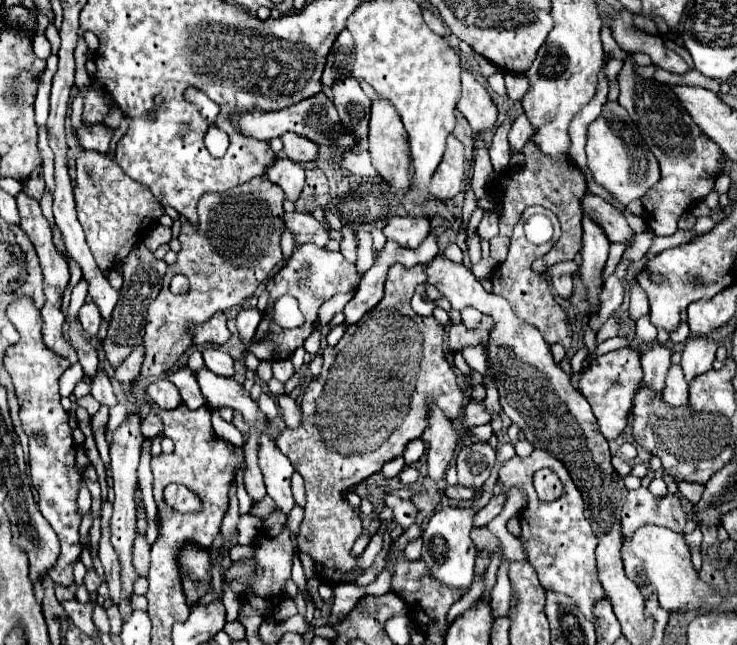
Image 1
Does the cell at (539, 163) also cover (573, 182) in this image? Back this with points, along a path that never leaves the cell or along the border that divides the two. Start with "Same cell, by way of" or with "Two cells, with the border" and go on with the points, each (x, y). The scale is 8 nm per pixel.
Same cell, by way of (558, 171)

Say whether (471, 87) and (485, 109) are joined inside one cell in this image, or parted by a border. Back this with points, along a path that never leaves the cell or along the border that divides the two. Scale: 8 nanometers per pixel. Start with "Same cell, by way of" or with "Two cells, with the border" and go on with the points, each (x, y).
Same cell, by way of (478, 98)

